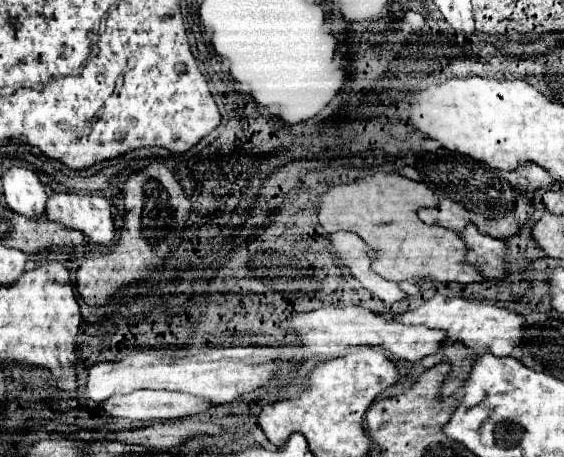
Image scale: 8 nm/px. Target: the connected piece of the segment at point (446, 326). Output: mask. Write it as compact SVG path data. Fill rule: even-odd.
M438 294L414 310L406 310L402 314L392 316L392 320L402 324L422 324L434 330L442 330L448 336L448 340L462 342L466 348L470 348L476 354L490 350L494 356L510 356L512 348L520 344L520 338L522 338L520 330L524 326L524 316L514 314L506 308L468 302L464 298L446 298Z

